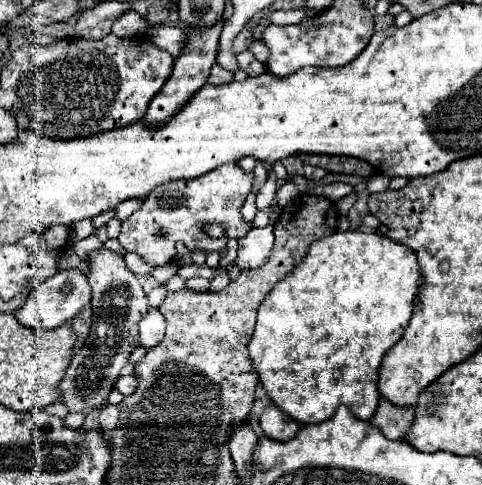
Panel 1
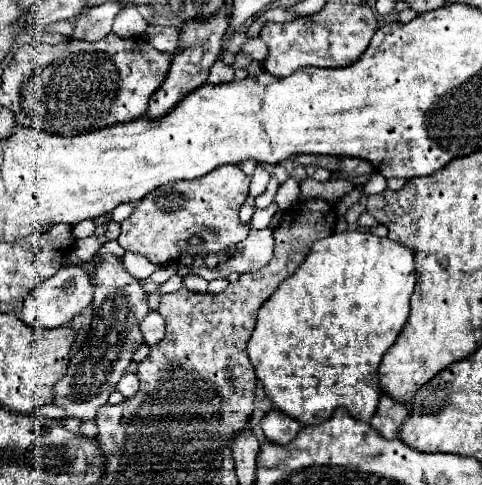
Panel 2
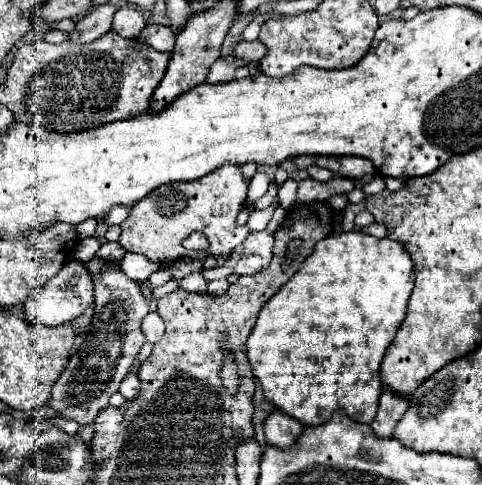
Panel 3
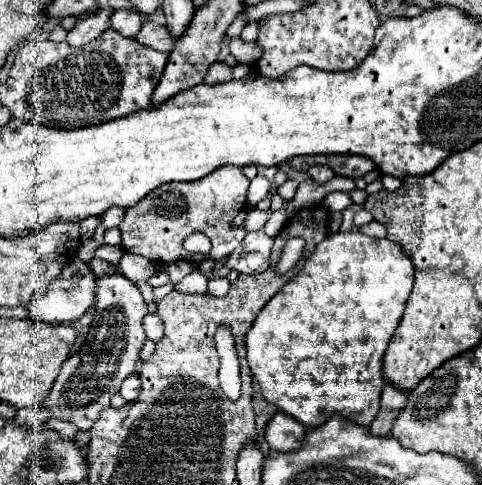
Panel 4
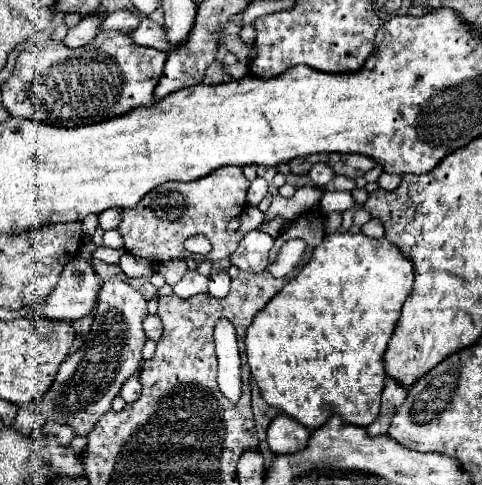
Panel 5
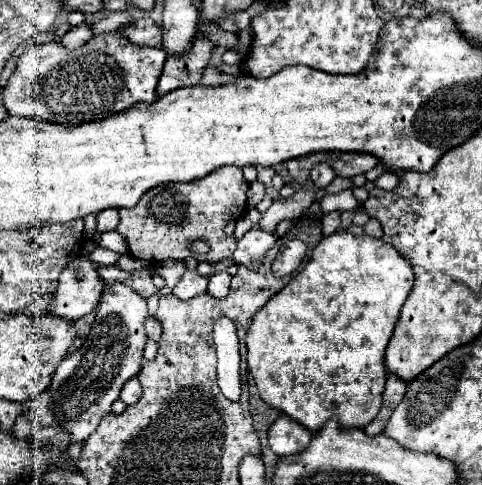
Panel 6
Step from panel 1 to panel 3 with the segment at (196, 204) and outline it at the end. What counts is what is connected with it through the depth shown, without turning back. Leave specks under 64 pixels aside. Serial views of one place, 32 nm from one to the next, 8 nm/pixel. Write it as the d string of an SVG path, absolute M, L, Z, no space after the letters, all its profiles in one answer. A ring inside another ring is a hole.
M222 166L194 182L164 184L140 200L140 204L132 206L128 218L120 224L120 246L160 264L172 264L184 256L202 260L206 258L206 252L188 252L182 246L186 236L192 232L202 232L210 242L208 256L228 256L248 236L248 228L236 224L236 214L246 204L248 184L250 180L242 174L240 166Z

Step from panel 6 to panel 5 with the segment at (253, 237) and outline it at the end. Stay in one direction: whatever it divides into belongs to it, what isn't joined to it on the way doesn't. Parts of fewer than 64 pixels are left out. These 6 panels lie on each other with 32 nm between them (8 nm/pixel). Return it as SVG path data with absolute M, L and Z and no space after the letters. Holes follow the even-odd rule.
M252 230L244 234L230 262L246 272L262 272L268 266L268 252L274 246L274 238L262 230Z

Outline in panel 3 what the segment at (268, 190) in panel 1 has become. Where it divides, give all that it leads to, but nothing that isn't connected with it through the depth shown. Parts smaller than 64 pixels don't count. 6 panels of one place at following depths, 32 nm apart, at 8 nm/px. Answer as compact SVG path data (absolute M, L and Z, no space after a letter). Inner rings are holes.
M271 182L266 194L255 202L255 208L266 209L267 207L272 205L277 195L277 189L278 186L275 184L275 182Z

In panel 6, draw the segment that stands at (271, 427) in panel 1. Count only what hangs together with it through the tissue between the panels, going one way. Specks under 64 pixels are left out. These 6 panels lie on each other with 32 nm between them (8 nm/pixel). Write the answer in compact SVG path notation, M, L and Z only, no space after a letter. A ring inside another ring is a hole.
M280 416L268 432L270 448L278 456L292 456L304 452L310 440L312 440L312 432L288 416Z

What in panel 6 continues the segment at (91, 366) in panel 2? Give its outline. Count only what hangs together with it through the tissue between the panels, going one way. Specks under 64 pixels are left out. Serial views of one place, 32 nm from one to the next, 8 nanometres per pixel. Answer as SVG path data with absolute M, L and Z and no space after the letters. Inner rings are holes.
M106 284L96 310L92 332L72 356L66 356L58 364L56 378L52 378L50 386L28 402L26 416L30 418L32 428L38 428L38 424L56 424L70 434L70 444L88 440L88 436L98 428L100 418L110 414L110 406L120 398L122 386L142 368L144 344L148 340L144 332L146 318L146 300L140 294L136 294L126 284Z

